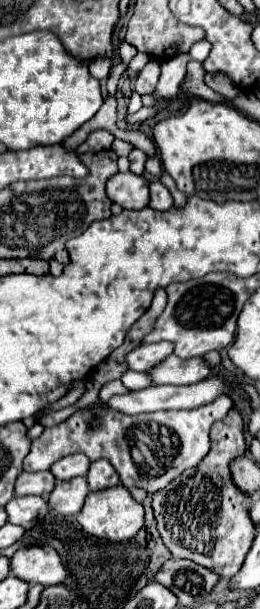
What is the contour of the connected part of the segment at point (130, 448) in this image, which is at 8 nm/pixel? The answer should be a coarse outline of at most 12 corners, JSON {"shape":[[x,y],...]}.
{"shape":[[229,396],[193,410],[75,412],[23,470],[105,458],[125,488],[161,492],[209,452]]}

